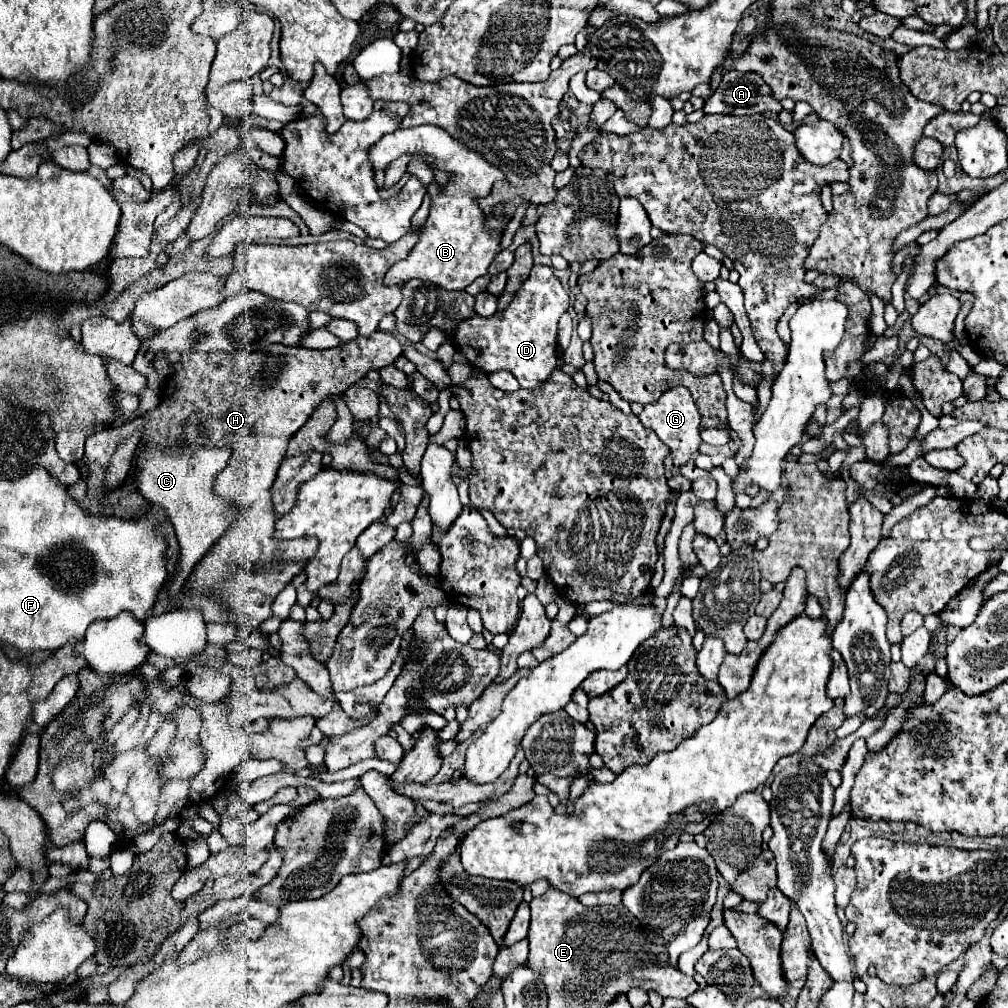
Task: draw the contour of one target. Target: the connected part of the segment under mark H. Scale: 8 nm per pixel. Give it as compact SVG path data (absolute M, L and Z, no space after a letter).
M374 331L370 337L356 337L352 341L342 343L340 347L324 351L286 345L270 345L266 351L256 353L188 351L182 353L180 363L184 365L184 369L170 379L164 401L144 415L144 447L156 447L158 437L194 437L196 447L210 445L232 449L228 465L216 475L214 493L234 507L236 519L232 521L232 527L224 531L218 543L198 561L186 587L190 591L198 591L202 595L220 599L222 607L228 607L230 615L246 615L246 631L256 629L256 615L272 615L272 601L276 599L276 595L316 555L316 537L300 537L292 541L276 541L272 537L274 515L270 511L270 487L274 483L276 469L280 467L280 461L286 455L286 447L292 433L296 433L308 421L318 403L332 395L342 395L350 385L366 377L368 371L392 365L398 355L398 339L384 331Z

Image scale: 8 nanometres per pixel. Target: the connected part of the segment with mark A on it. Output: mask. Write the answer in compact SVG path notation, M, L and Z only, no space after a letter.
M726 71L716 93L704 103L706 115L754 115L764 111L780 113L782 105L772 99L770 87L756 73Z

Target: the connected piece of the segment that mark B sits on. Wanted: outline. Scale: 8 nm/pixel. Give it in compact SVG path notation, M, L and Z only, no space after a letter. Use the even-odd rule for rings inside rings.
M414 127L414 129L396 129L394 133L384 135L372 149L370 149L370 163L374 169L386 169L386 165L402 157L406 153L424 153L432 155L438 169L444 169L450 173L450 181L444 189L438 189L438 185L430 183L430 195L432 195L432 209L430 217L420 231L418 243L410 251L410 255L392 265L384 277L384 285L398 285L408 279L420 279L430 281L434 285L440 285L442 289L464 289L474 279L488 273L488 265L492 259L500 253L500 237L504 229L488 231L484 227L484 215L476 201L480 197L486 197L494 185L494 181L504 179L504 173L500 169L492 167L488 161L484 161L476 151L470 151L460 141L450 137L440 127Z

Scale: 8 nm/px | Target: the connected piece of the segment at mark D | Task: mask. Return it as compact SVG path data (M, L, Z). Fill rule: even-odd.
M534 265L530 277L524 281L522 289L514 295L506 311L494 317L474 315L458 323L452 337L454 347L464 353L472 367L494 373L500 369L510 371L520 387L536 389L540 387L556 367L556 345L558 345L558 319L570 307L570 299L558 277L546 265Z

